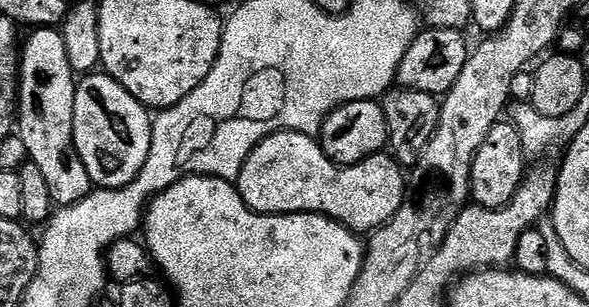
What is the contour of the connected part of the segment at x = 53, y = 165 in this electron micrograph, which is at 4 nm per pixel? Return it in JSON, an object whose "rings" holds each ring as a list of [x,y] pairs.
{"rings":[[[35,29],[24,42],[20,56],[20,82],[17,94],[17,131],[25,142],[27,156],[41,168],[56,206],[80,202],[93,191],[73,139],[73,99],[77,79],[65,52],[60,30]]]}

